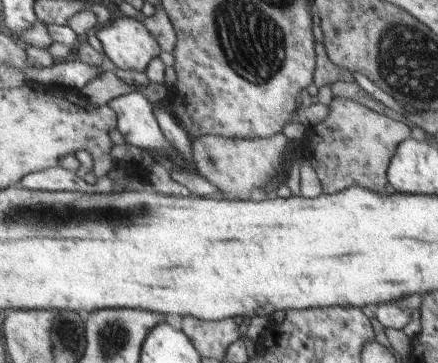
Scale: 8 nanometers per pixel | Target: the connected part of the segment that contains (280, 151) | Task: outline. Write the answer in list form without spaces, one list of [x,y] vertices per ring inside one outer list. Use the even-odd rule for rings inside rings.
[[[282,132],[267,138],[222,139],[205,135],[191,141],[190,155],[195,174],[215,186],[219,195],[226,199],[245,200],[252,189],[264,187],[279,177],[280,165],[286,157],[288,141]]]

